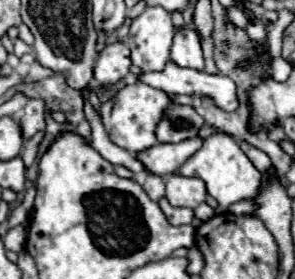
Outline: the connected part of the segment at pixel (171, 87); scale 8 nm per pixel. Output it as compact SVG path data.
M169 60L161 72L139 74L139 70L135 70L135 74L141 82L153 88L161 88L169 94L207 94L223 110L237 108L235 82L229 80L227 76L181 68L181 66L175 66L173 60Z

